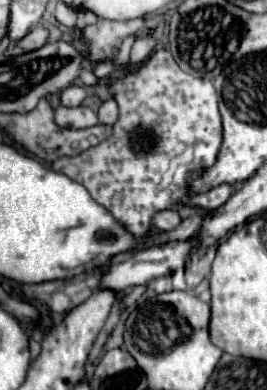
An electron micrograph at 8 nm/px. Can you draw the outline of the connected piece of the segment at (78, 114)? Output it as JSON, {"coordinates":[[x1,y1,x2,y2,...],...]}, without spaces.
{"coordinates":[[59,106,55,110,55,122,61,128,71,128,71,130,79,130,79,128,89,128,97,124,97,116,91,108,85,106,77,106,77,108,63,108]]}

